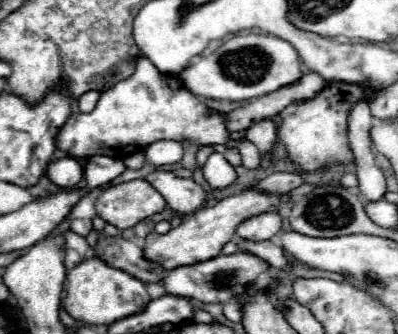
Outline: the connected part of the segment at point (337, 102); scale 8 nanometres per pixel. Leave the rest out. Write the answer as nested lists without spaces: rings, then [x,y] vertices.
[[[333,82],[315,98],[287,106],[281,112],[283,124],[279,126],[277,138],[287,148],[289,158],[297,162],[303,172],[319,170],[331,162],[347,162],[351,158],[347,148],[347,110],[359,102],[359,98],[369,98],[369,94],[371,92],[363,86]]]

